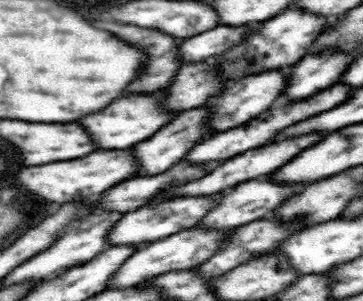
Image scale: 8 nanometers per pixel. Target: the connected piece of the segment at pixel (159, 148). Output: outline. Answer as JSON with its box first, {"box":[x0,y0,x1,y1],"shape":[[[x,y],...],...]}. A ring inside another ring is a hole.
{"box":[131,107,211,176],"shape":[[[198,107],[197,110],[187,110],[187,112],[181,112],[175,120],[171,120],[167,126],[159,128],[149,140],[143,140],[135,146],[131,146],[133,150],[133,156],[135,156],[135,162],[139,164],[139,170],[137,174],[147,174],[147,176],[153,176],[153,174],[161,174],[165,170],[169,170],[175,162],[179,162],[185,152],[199,140],[205,138],[205,134],[211,134],[203,128],[205,124],[205,118],[207,118],[208,108]]]}

